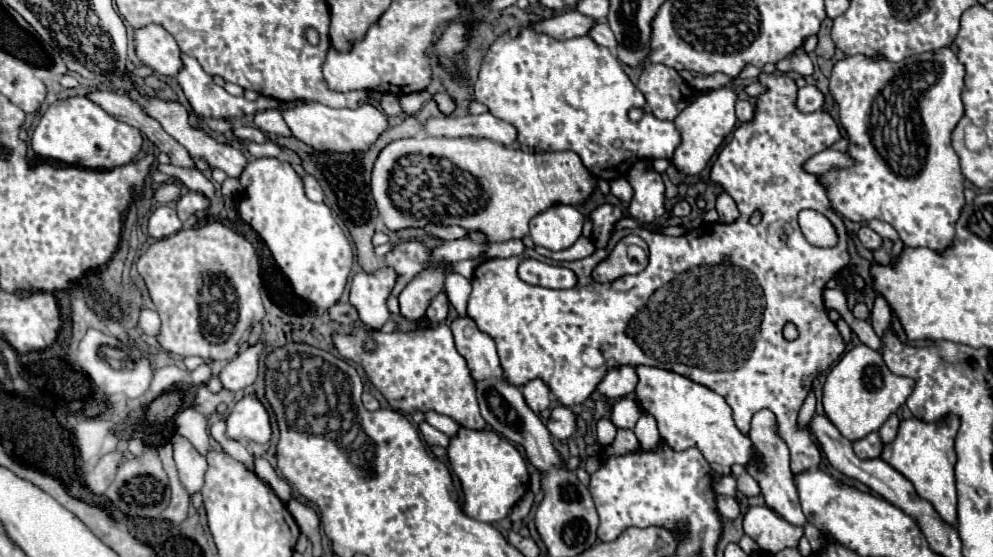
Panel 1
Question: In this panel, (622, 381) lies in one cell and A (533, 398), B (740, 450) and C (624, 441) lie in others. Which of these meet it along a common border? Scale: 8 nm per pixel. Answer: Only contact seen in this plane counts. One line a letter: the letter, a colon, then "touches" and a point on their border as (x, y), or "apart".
A: apart
B: touches (637, 380)
C: apart

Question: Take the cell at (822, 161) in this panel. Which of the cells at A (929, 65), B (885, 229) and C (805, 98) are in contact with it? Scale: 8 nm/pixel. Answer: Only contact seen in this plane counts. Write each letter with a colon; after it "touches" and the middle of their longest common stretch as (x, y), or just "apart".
A: touches (839, 167)
B: apart
C: apart

